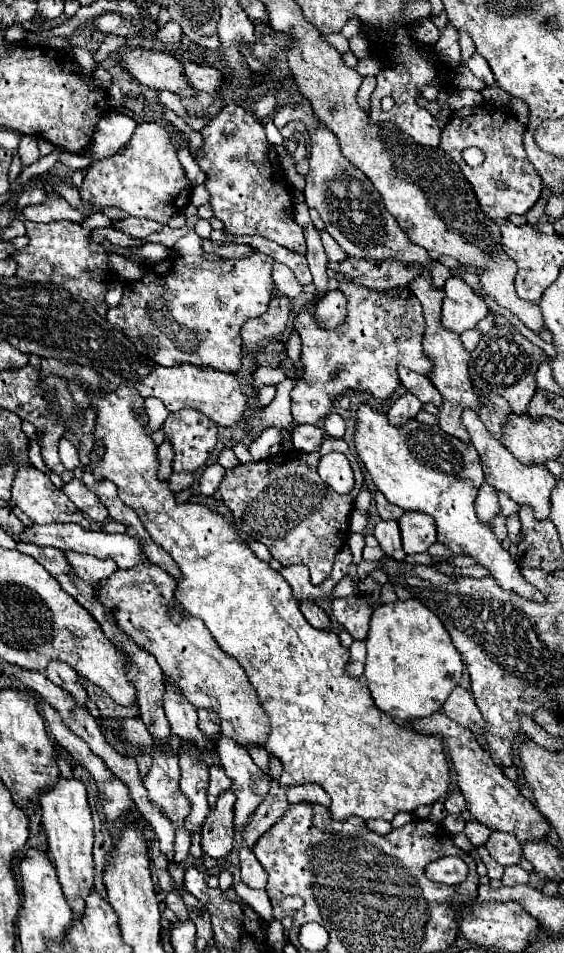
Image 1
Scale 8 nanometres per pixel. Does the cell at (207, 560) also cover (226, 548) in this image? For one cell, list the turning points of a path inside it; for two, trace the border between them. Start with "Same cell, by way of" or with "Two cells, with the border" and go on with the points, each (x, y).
Same cell, by way of (217, 556)

